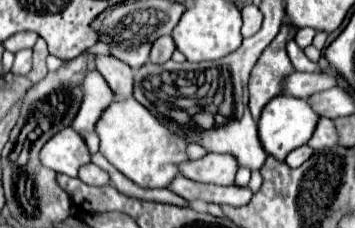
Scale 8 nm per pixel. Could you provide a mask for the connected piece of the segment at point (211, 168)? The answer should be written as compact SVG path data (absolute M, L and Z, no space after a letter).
M208 153L202 159L186 161L180 165L180 173L192 181L214 183L214 185L232 185L236 177L236 159L232 155Z

